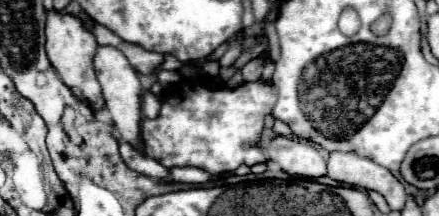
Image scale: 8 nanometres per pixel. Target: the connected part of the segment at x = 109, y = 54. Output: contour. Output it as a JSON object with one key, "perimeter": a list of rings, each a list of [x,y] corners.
{"perimeter":[[[109,45],[97,47],[93,65],[97,71],[97,79],[103,87],[105,107],[109,109],[115,127],[119,129],[119,133],[125,141],[135,145],[139,141],[139,129],[141,129],[141,83],[139,83],[137,71],[129,65],[129,61],[125,59],[125,55],[119,49],[109,47]]]}

